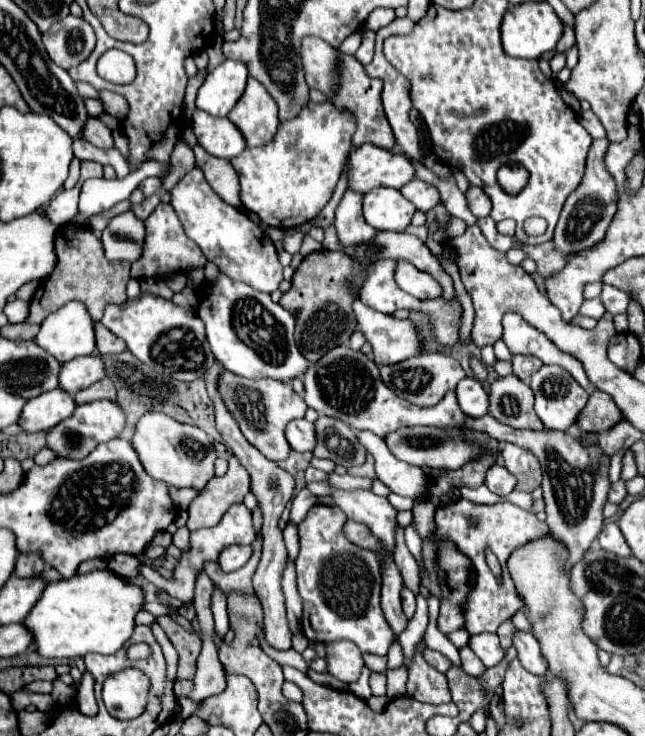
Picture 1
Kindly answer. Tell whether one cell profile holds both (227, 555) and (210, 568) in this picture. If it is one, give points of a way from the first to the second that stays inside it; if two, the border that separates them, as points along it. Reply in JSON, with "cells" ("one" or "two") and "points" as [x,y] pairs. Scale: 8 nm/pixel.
{"cells":"two","points":[[218,562],[224,573],[238,571],[238,569],[241,569],[251,559],[253,553],[251,544]]}

